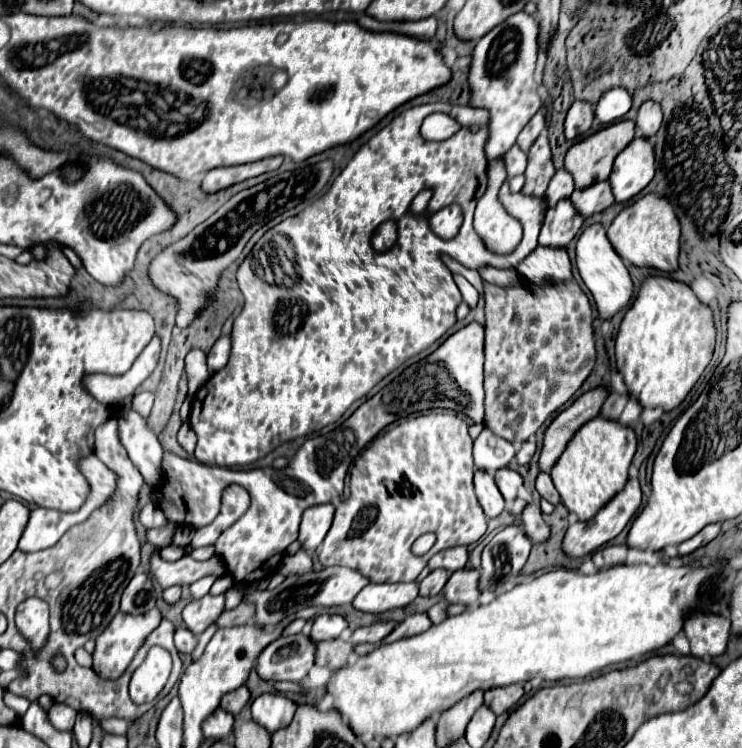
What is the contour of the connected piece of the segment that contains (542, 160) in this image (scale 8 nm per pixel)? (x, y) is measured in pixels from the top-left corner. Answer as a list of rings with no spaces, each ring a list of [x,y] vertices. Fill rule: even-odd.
[[[543,131],[529,149],[529,163],[527,163],[525,185],[521,193],[543,197],[553,173],[555,173],[555,167],[551,161],[551,147],[547,141],[547,131]]]

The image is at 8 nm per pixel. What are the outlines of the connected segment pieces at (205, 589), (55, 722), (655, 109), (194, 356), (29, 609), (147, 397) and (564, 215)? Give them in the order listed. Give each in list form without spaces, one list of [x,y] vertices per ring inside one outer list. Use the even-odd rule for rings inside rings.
[[[205,575],[205,577],[197,579],[197,581],[191,585],[191,595],[193,595],[193,599],[201,599],[203,595],[207,595],[215,579],[217,579],[215,575]]]
[[[53,703],[53,707],[47,711],[47,715],[49,715],[51,725],[53,725],[57,731],[73,731],[75,717],[77,717],[77,711],[75,711],[75,709],[63,707],[63,705],[59,705],[59,703]]]
[[[645,101],[641,107],[639,107],[639,113],[637,113],[637,133],[641,137],[653,137],[657,133],[657,129],[661,127],[661,119],[663,119],[663,113],[661,113],[661,105],[655,103],[655,101]]]
[[[191,351],[185,359],[185,369],[187,369],[187,377],[189,377],[189,395],[193,397],[195,391],[209,379],[209,371],[207,371],[207,361],[205,361],[205,353],[203,351]]]
[[[37,597],[23,601],[17,609],[15,623],[35,649],[43,647],[43,643],[47,641],[47,635],[49,635],[49,607],[47,607],[47,603]]]
[[[147,391],[139,393],[133,399],[133,409],[139,411],[142,416],[149,417],[151,415],[151,407],[153,407],[153,399],[155,399],[153,393],[147,393]]]
[[[561,199],[555,207],[549,207],[539,235],[543,247],[565,247],[581,229],[583,219],[569,199]]]

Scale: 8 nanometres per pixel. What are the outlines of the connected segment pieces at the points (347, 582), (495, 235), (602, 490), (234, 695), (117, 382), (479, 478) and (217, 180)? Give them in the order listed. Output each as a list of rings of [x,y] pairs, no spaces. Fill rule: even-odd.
[[[325,567],[321,571],[309,571],[305,575],[291,575],[281,585],[277,585],[275,589],[267,589],[267,591],[257,591],[255,585],[233,585],[233,587],[245,589],[247,591],[245,601],[251,601],[257,605],[255,623],[261,627],[273,627],[283,617],[309,605],[335,607],[335,605],[351,603],[367,583],[369,583],[367,577],[363,577],[359,571],[353,571],[349,567]]]
[[[501,159],[489,163],[489,185],[483,197],[477,201],[475,209],[475,231],[485,239],[487,247],[495,253],[511,253],[519,239],[522,239],[523,229],[517,219],[513,219],[497,199],[497,193],[507,179]],[[491,227],[491,229],[481,229]]]
[[[597,415],[595,419],[579,427],[551,471],[563,505],[571,513],[575,513],[579,521],[589,521],[591,517],[595,517],[597,511],[625,487],[635,449],[635,431],[621,425],[619,421],[609,421],[603,415]]]
[[[239,687],[239,689],[235,689],[235,691],[225,693],[225,695],[221,697],[219,707],[225,709],[227,713],[231,713],[231,715],[237,715],[237,713],[245,707],[247,701],[249,701],[249,689],[247,689],[247,687]]]
[[[155,335],[155,339],[143,349],[143,353],[137,357],[133,367],[125,375],[111,376],[102,373],[89,375],[87,389],[95,399],[103,405],[117,405],[121,399],[135,393],[135,389],[151,375],[159,361],[161,341]]]
[[[475,471],[475,493],[487,517],[497,517],[505,511],[505,499],[495,483],[493,473]]]
[[[275,155],[275,157],[261,159],[261,161],[245,163],[245,165],[219,167],[219,169],[213,169],[213,171],[209,171],[209,173],[205,175],[205,179],[203,179],[203,189],[205,189],[205,191],[219,191],[219,189],[223,189],[223,187],[229,187],[229,185],[241,183],[241,181],[245,181],[245,179],[257,177],[257,175],[261,175],[261,173],[273,171],[273,169],[277,169],[281,163],[283,163],[283,157],[281,157],[281,155]]]

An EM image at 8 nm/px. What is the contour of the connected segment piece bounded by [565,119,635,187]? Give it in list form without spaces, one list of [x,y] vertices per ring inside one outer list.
[[[623,119],[623,121],[617,121],[617,123],[597,131],[593,135],[585,137],[583,141],[575,143],[565,155],[565,169],[573,175],[575,185],[577,187],[587,187],[587,183],[605,181],[611,173],[615,157],[633,141],[633,137],[635,137],[635,123],[629,121],[629,119]]]

